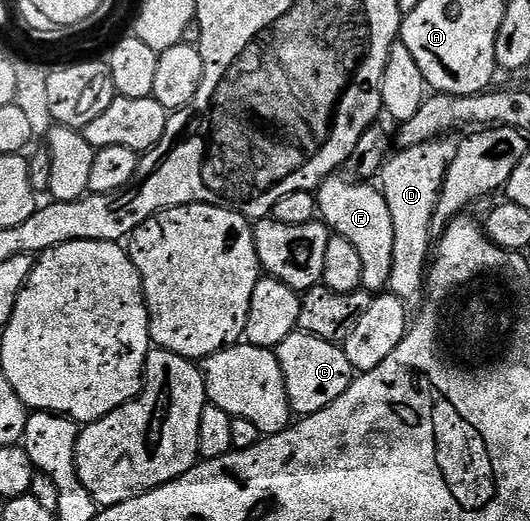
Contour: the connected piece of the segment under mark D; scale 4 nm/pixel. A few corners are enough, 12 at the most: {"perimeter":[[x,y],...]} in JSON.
{"perimeter":[[440,136],[378,173],[395,229],[387,287],[425,289],[431,218],[458,151]]}

